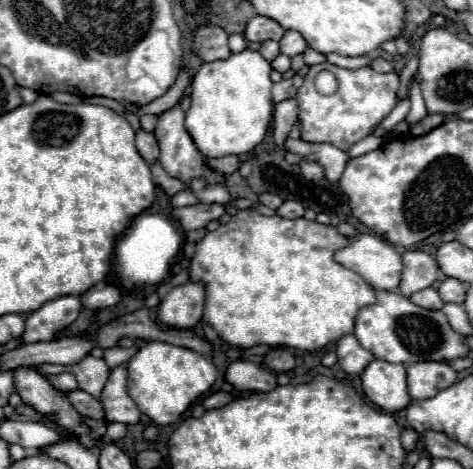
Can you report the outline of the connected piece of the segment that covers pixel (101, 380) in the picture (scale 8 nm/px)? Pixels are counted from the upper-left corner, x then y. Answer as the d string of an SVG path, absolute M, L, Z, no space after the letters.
M87 354L79 364L73 366L55 366L55 364L43 364L39 366L41 374L61 374L61 372L71 372L77 378L77 384L81 390L85 390L87 394L95 396L99 400L105 382L111 374L111 368L105 364L103 358L95 358L91 354Z

